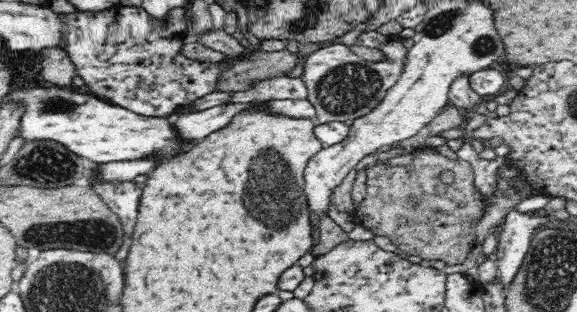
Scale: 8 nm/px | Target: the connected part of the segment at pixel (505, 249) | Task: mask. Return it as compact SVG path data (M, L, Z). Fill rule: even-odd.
M512 209L504 217L494 255L497 258L499 282L506 285L516 277L526 253L530 249L535 231L547 221L555 221L554 215L534 216Z

